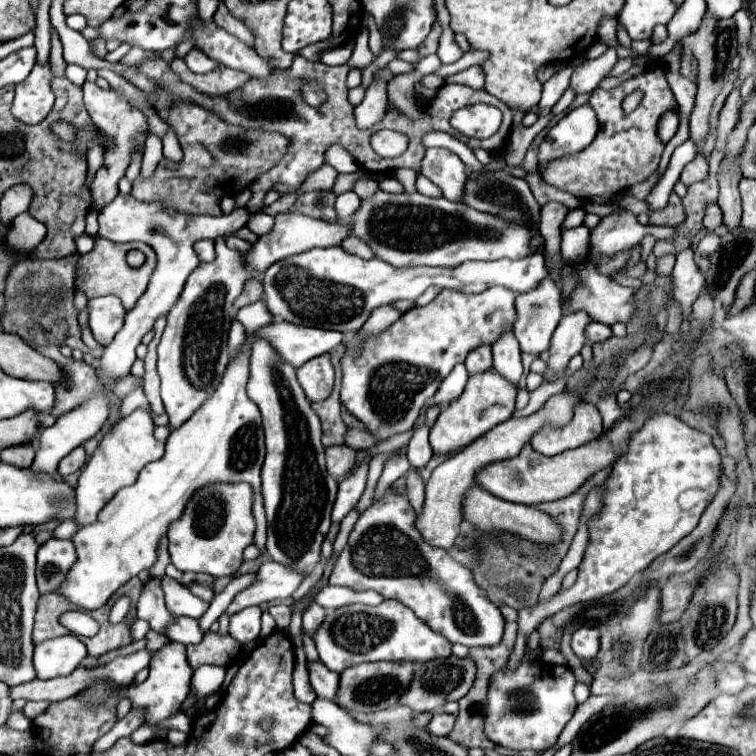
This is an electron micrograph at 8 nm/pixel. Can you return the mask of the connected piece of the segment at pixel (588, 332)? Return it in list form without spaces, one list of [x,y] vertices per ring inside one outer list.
[[[591,321],[591,323],[585,327],[585,337],[587,337],[591,343],[605,341],[605,339],[611,337],[611,327],[605,325],[605,323],[595,323],[595,321]]]

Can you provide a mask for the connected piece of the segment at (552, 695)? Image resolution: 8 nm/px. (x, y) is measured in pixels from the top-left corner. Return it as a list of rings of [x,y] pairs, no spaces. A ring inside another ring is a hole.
[[[527,651],[521,665],[515,671],[509,671],[505,667],[493,675],[487,697],[485,735],[493,743],[513,751],[549,749],[575,713],[577,701],[573,697],[573,687],[575,675],[569,667],[547,665],[543,661],[529,661]]]

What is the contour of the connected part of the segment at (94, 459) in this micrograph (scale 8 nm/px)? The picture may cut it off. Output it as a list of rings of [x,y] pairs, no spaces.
[[[137,409],[131,415],[123,417],[121,421],[117,421],[109,433],[101,439],[99,447],[95,449],[95,453],[91,455],[89,463],[85,465],[79,483],[75,488],[76,493],[76,520],[82,524],[91,524],[96,521],[98,513],[113,499],[113,495],[127,487],[133,485],[137,481],[139,471],[151,463],[157,461],[163,455],[163,443],[157,441],[153,437],[153,419],[147,411]]]

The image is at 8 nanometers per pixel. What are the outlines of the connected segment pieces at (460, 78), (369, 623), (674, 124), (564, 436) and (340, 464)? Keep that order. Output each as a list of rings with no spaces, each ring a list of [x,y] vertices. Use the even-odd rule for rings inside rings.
[[[473,65],[473,67],[469,67],[469,69],[465,69],[465,71],[457,73],[457,75],[451,75],[451,77],[447,77],[447,79],[449,79],[451,83],[463,83],[463,85],[467,85],[467,87],[473,87],[473,85],[479,83],[479,87],[473,87],[473,89],[481,89],[481,87],[483,87],[483,81],[485,81],[483,69],[481,69],[479,65]]]
[[[383,601],[377,607],[353,603],[333,611],[327,611],[323,625],[315,635],[315,645],[321,657],[321,663],[341,673],[347,667],[365,663],[365,661],[417,661],[425,663],[437,657],[451,655],[451,643],[441,637],[441,633],[429,629],[429,625],[421,623],[415,613],[399,601]]]
[[[667,111],[661,121],[659,121],[659,139],[661,143],[669,143],[669,139],[677,133],[677,127],[679,127],[679,111]]]
[[[581,401],[575,407],[575,415],[569,425],[561,429],[541,429],[533,439],[531,447],[543,455],[557,455],[559,451],[575,449],[597,439],[603,433],[601,413],[593,403]]]
[[[347,445],[325,449],[325,457],[327,457],[327,471],[335,479],[345,477],[357,463],[357,451],[349,449]]]

